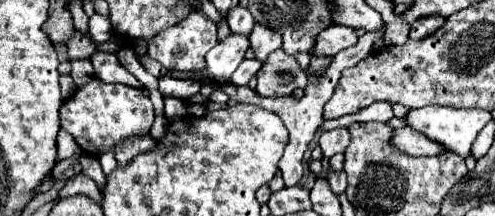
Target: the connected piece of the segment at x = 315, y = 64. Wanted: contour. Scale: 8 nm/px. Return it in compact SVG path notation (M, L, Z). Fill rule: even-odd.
M310 53L310 65L308 65L306 73L308 73L308 75L322 77L322 75L324 75L324 69L328 67L328 63L330 63L330 57L320 57L320 55Z

